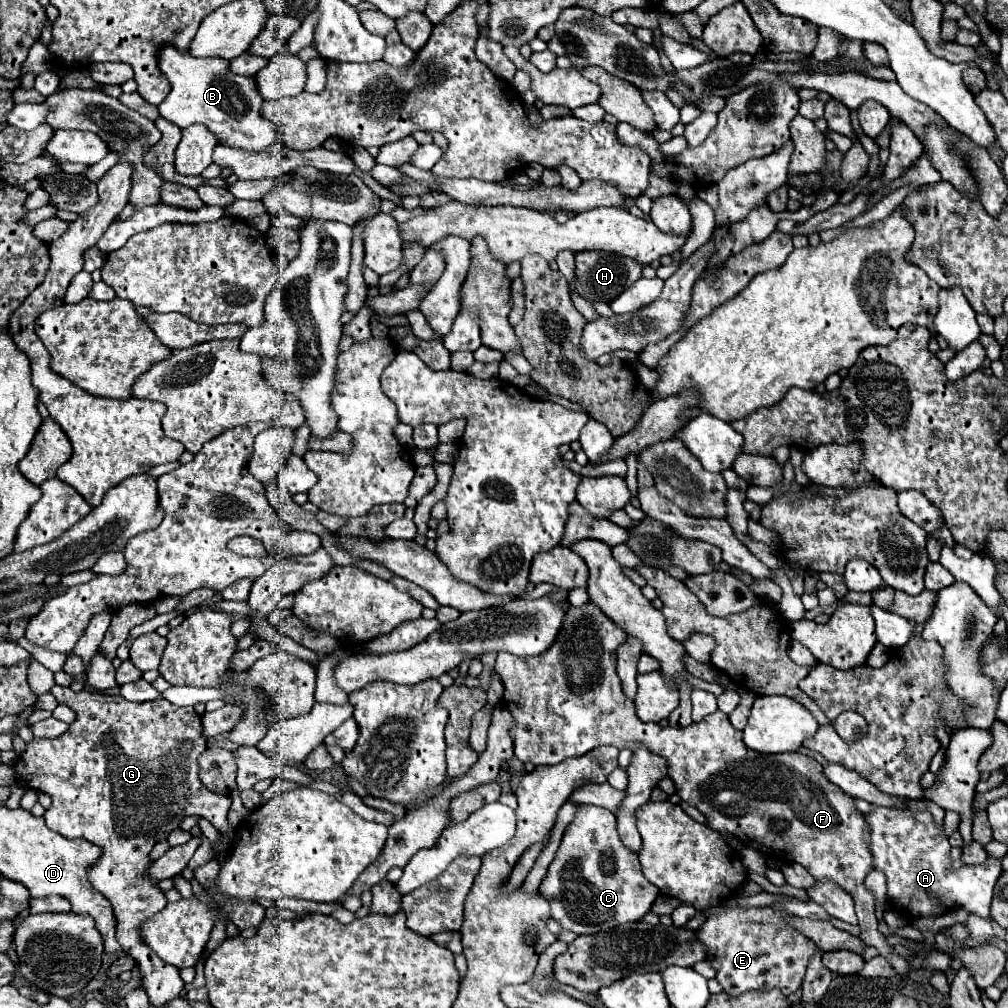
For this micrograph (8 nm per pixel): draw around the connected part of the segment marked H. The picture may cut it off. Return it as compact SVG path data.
M582 251L576 253L576 291L588 299L588 301L612 301L618 297L618 293L626 291L630 285L634 285L642 277L644 265L638 261L632 261L630 257L616 255L616 253L590 253Z

